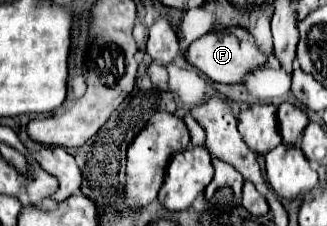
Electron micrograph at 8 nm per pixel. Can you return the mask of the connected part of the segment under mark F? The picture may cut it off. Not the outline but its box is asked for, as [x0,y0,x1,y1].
[185,28,267,84]

